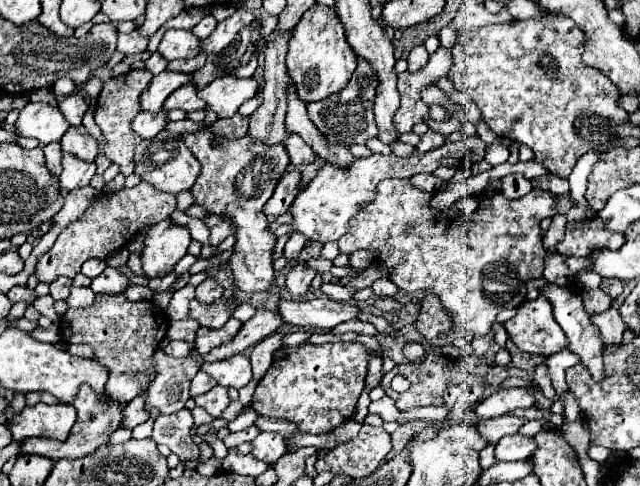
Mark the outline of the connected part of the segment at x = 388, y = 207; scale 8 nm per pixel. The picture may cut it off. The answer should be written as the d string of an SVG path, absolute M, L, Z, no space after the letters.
M387 179L387 181L381 181L379 187L377 187L377 199L365 207L361 207L357 211L357 215L349 221L349 231L347 235L343 235L339 239L339 251L345 253L345 255L351 255L355 249L369 249L377 255L377 259L389 269L389 279L403 291L407 293L415 293L419 289L431 289L443 303L445 311L451 313L455 325L457 325L457 331L461 335L465 335L467 331L471 331L473 335L485 335L493 321L495 321L495 315L499 311L499 307L503 305L521 305L525 301L525 293L527 293L527 281L531 277L541 277L543 275L543 259L545 259L545 249L541 245L541 219L545 217L553 217L553 195L549 191L543 191L543 189L533 189L529 191L527 195L523 195L521 199L515 199L515 201L509 201L507 197L503 197L501 193L499 195L479 195L479 197L463 197L463 199L457 199L451 207L445 207L445 209L433 209L429 203L431 203L431 197L433 193L427 193L427 191L421 191L417 187L411 185L409 179Z

